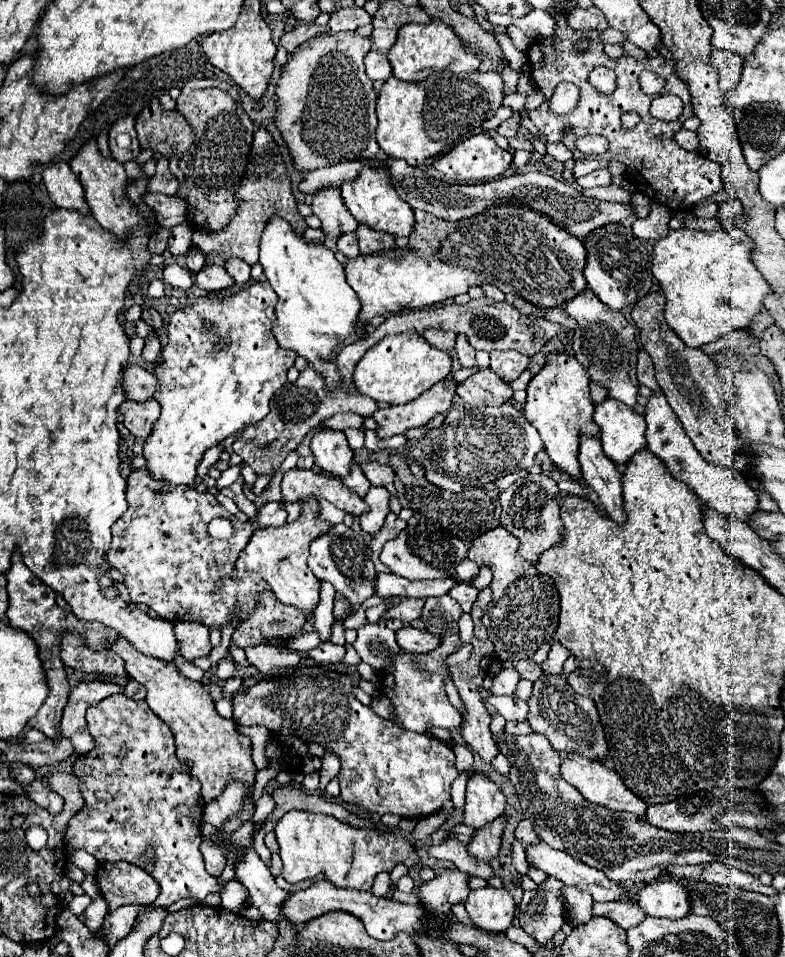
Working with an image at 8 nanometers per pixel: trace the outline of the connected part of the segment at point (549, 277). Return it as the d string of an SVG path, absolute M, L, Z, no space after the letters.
M502 206L460 222L438 220L422 210L416 210L414 216L416 226L406 248L346 258L348 284L362 304L356 324L362 328L362 336L368 332L374 316L430 306L466 294L470 286L494 284L504 294L518 294L540 308L562 306L562 300L570 300L574 292L586 288L582 276L586 250L582 242L566 230L556 228L556 224L542 214L526 208Z

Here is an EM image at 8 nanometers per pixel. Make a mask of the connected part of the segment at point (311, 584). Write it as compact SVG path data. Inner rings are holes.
M306 498L300 504L302 504L302 512L300 512L298 520L288 522L280 528L266 526L266 528L256 530L252 534L250 542L240 552L240 556L236 560L236 568L238 570L256 570L270 584L274 596L280 602L292 604L304 612L312 612L320 598L318 596L320 582L308 568L308 546L310 546L310 540L328 532L330 526L326 522L316 520L316 510L318 510L316 498Z

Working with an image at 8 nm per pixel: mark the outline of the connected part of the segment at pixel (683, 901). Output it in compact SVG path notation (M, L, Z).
M658 880L638 894L644 912L658 918L682 918L692 910L690 888L682 880Z

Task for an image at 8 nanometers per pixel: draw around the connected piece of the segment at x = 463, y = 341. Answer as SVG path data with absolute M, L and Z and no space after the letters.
M458 336L456 338L456 354L458 354L458 360L464 368L472 368L476 366L476 358L474 358L474 348L470 346L468 338L466 336Z

